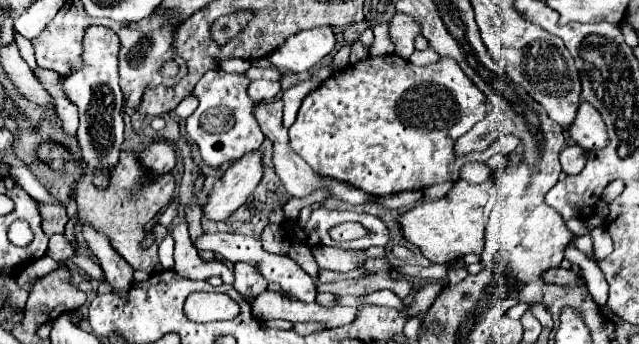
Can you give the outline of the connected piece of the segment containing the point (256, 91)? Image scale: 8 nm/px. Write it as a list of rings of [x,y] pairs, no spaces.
[[[254,81],[248,85],[248,93],[254,101],[268,101],[270,97],[276,97],[280,93],[280,81]]]

